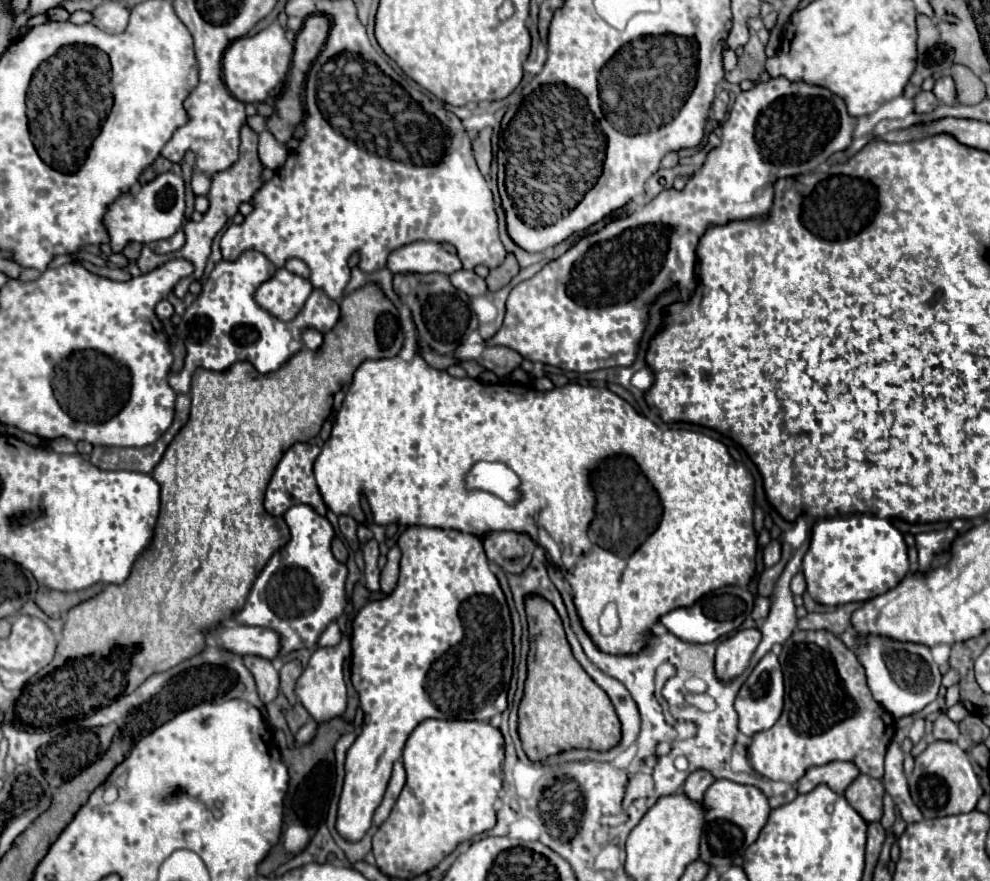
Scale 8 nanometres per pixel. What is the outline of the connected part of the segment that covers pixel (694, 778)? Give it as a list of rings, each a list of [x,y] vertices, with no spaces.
[[[697,770],[693,774],[689,774],[689,778],[683,784],[683,794],[691,800],[691,802],[701,802],[703,792],[715,782],[715,778],[705,772],[705,770]]]

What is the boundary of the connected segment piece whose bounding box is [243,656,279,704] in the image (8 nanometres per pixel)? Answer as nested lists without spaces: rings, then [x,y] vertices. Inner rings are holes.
[[[245,656],[243,662],[249,668],[249,672],[255,676],[261,700],[265,704],[275,700],[275,696],[279,692],[279,672],[273,668],[271,660],[265,660],[259,656]]]

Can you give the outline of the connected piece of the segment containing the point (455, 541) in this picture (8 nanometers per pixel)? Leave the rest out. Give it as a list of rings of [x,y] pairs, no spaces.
[[[411,526],[407,528],[399,540],[397,546],[401,548],[401,574],[397,588],[383,600],[375,600],[363,606],[359,610],[357,618],[353,620],[353,636],[351,636],[351,646],[353,646],[353,666],[351,666],[351,684],[359,694],[361,708],[365,712],[365,724],[363,732],[357,736],[353,746],[347,750],[347,760],[345,760],[345,784],[339,800],[339,814],[337,814],[337,830],[343,838],[349,842],[357,842],[365,836],[373,822],[373,812],[379,806],[387,782],[391,778],[391,768],[393,762],[401,758],[403,746],[409,738],[409,734],[415,730],[415,726],[427,718],[443,718],[443,720],[491,720],[495,714],[503,712],[507,708],[507,692],[509,692],[509,680],[513,676],[513,622],[509,614],[509,606],[505,600],[505,594],[501,590],[501,584],[497,576],[489,568],[489,560],[483,552],[483,542],[477,536],[471,534],[461,534],[457,530],[441,530],[441,528],[423,528],[423,526]]]

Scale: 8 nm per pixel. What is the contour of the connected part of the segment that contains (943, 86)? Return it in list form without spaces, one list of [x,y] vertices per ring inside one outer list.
[[[943,76],[935,82],[935,88],[933,88],[933,94],[945,102],[945,104],[957,104],[955,100],[955,82],[951,76]]]

